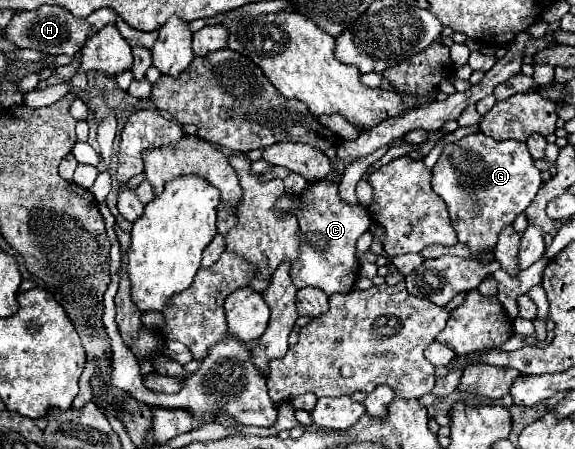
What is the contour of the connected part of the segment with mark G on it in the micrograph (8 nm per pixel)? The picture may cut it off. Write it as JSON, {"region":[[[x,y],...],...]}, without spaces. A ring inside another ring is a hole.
{"region":[[[473,133],[459,141],[447,143],[433,167],[433,191],[447,203],[449,217],[453,223],[453,229],[457,231],[457,237],[461,243],[469,245],[471,255],[477,257],[483,263],[489,263],[493,257],[493,247],[497,243],[497,235],[503,227],[511,225],[519,213],[527,209],[527,205],[533,201],[541,187],[541,173],[533,165],[533,157],[529,155],[529,149],[523,141],[497,141],[487,135]]]}

